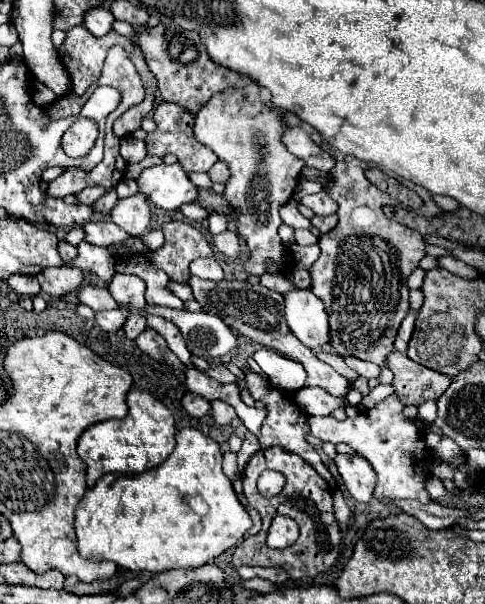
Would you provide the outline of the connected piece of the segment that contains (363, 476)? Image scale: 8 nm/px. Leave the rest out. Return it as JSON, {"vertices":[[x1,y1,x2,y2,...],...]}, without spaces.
{"vertices":[[337,453,333,461,343,477,349,495,359,503,369,503,373,497,373,489,377,485,377,475,373,473,369,461,365,461,365,457,361,457,359,453,355,455]]}

